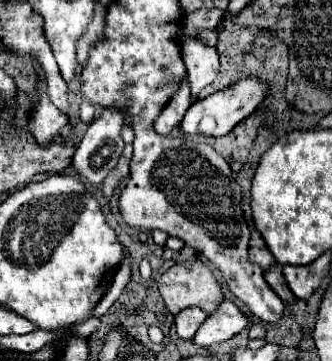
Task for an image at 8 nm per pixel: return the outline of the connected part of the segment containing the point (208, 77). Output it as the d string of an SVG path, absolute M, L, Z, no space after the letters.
M185 37L181 47L181 57L185 61L191 85L191 101L197 99L197 93L209 85L219 73L219 57L217 51L207 47L203 41L195 37Z

